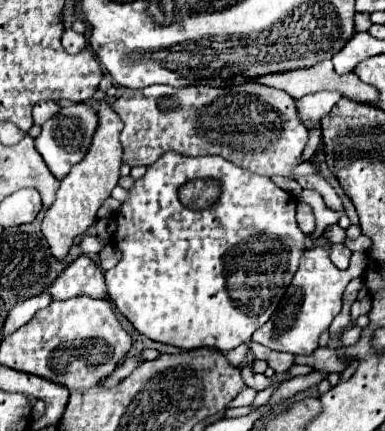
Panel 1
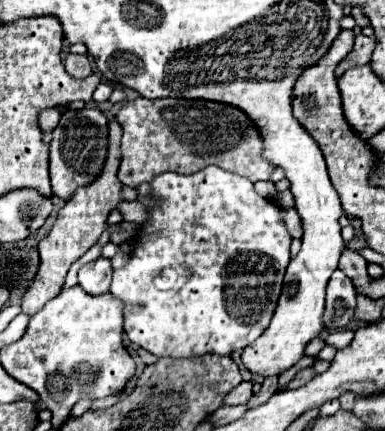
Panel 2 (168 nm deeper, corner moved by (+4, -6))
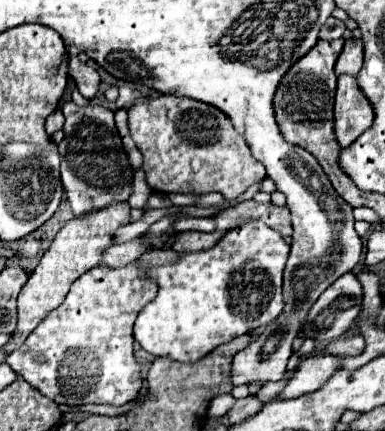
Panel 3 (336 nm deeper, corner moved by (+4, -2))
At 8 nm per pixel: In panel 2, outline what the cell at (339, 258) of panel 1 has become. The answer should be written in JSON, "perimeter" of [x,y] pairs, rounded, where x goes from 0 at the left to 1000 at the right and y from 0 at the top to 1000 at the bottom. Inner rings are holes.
{"perimeter":[[[878,622],[857,654],[847,677],[847,719],[836,733],[847,766],[894,766],[919,742],[925,724],[925,673],[904,640]]]}

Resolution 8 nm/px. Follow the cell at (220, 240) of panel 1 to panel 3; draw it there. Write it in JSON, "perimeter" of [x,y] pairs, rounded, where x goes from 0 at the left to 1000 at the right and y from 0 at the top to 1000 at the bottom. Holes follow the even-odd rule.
{"perimeter":[[[639,510],[582,538],[582,548],[545,580],[473,585],[457,608],[390,622],[384,640],[410,659],[410,687],[358,729],[348,752],[348,789],[400,826],[431,826],[457,840],[499,845],[571,798],[701,752],[738,715],[732,626],[748,603],[748,585],[748,561],[717,534],[681,520],[681,510]]]}

